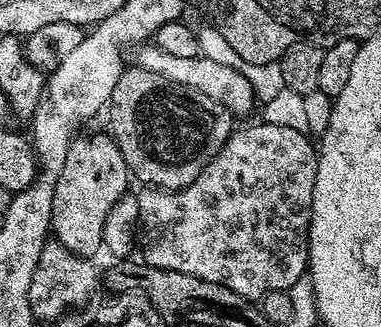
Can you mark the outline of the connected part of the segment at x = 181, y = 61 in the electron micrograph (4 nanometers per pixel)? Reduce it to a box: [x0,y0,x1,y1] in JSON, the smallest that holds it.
[135,44,256,116]

